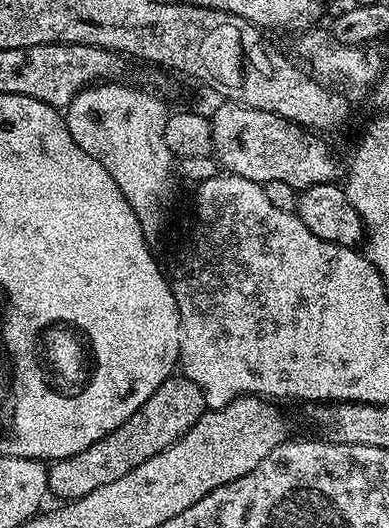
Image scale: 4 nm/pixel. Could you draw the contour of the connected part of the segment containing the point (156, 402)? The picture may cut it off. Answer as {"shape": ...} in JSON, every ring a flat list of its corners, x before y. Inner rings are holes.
{"shape":[[185,376,164,379,160,388,156,388,156,392,152,392,152,396,148,396,148,400,144,400,120,428,112,428,112,432,100,436,96,444,88,444,88,448,72,456,51,461,46,472,49,493,53,497,55,494,58,500,73,500,120,480,120,476,132,472,132,468,140,468,144,460,152,460,156,452,164,452,164,448,176,444,176,440,180,440,180,436,184,436,207,409,206,394,192,384,192,380]]}

